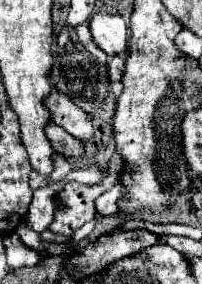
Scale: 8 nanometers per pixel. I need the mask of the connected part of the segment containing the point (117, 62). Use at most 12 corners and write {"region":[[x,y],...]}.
{"region":[[121,55],[109,59],[111,81],[121,81],[123,63]]}

